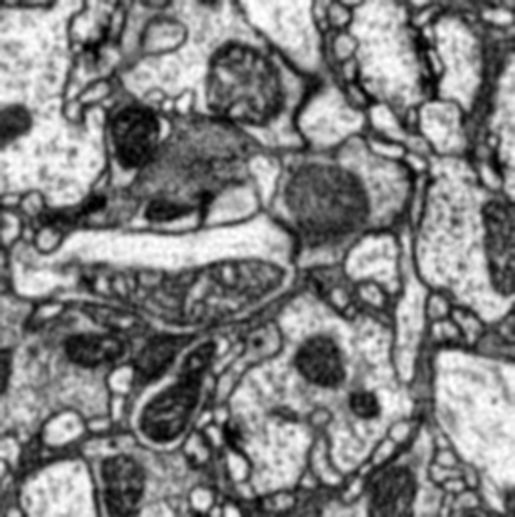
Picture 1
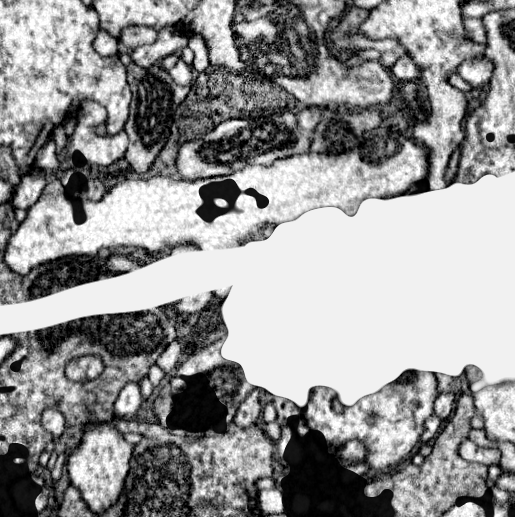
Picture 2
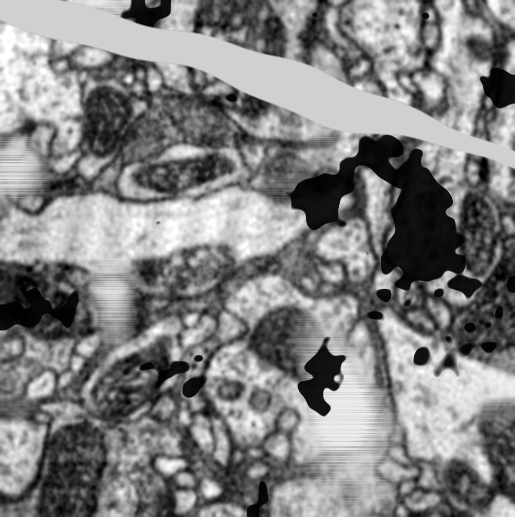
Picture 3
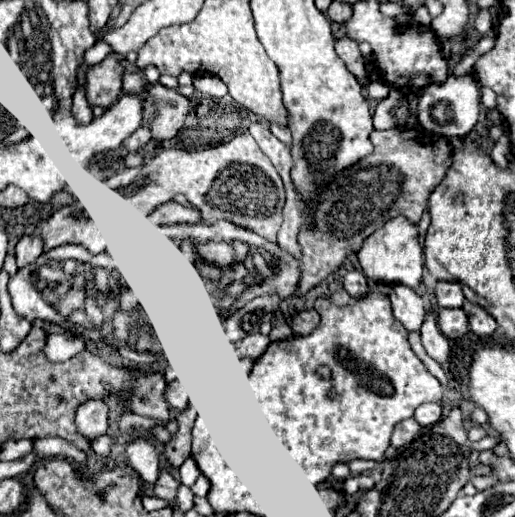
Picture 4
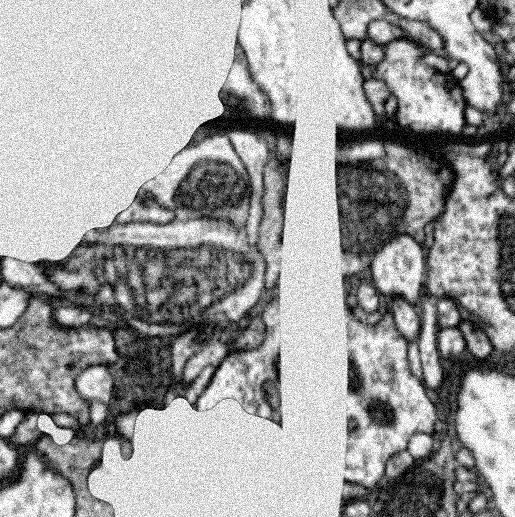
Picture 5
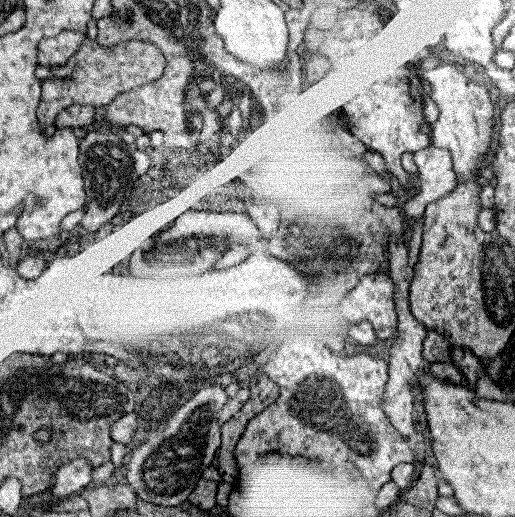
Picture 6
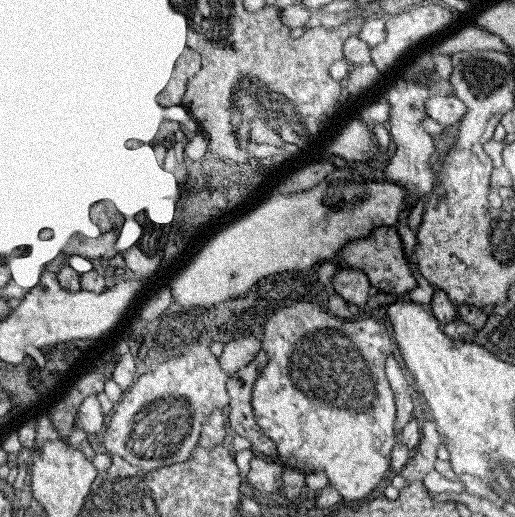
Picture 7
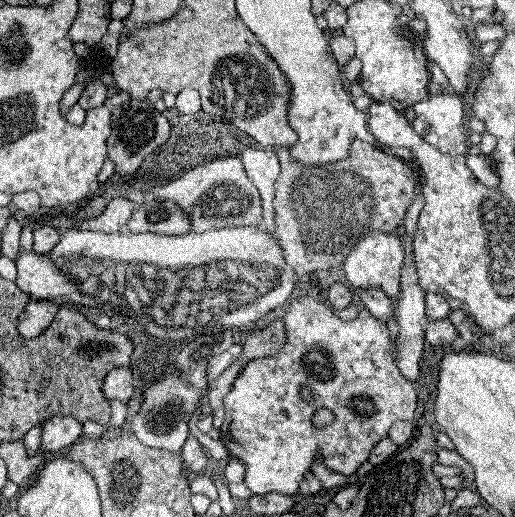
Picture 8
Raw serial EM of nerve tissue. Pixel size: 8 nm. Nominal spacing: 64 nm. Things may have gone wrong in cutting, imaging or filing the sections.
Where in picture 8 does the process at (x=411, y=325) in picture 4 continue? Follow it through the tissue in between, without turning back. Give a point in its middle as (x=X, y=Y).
(x=381, y=307)

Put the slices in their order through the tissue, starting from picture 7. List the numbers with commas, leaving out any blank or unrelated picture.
7, 2, 3, 6, 1, 8, 5, 4

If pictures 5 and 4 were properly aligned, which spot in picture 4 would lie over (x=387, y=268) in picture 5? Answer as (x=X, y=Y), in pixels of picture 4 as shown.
(x=378, y=253)

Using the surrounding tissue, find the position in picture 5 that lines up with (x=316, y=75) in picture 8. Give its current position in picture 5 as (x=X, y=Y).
(x=348, y=115)

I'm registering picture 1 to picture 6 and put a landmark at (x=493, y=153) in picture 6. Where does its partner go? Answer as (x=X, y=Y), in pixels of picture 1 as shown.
(x=499, y=110)

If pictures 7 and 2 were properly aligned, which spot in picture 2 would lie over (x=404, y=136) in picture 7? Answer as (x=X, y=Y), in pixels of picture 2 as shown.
(x=441, y=94)

